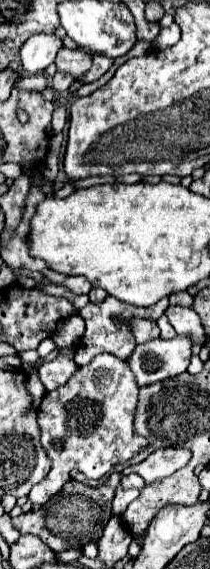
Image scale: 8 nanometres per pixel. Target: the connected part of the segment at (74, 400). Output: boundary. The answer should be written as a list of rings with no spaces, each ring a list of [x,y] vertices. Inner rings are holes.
[[[110,353],[96,355],[88,365],[78,367],[66,385],[46,393],[38,407],[40,443],[46,447],[46,455],[52,461],[48,475],[32,487],[30,501],[36,505],[48,503],[66,481],[70,481],[70,471],[78,469],[88,479],[102,479],[112,467],[130,461],[144,447],[148,439],[134,431],[134,415],[138,403],[136,377],[124,359]],[[52,439],[64,439],[64,449],[56,451],[50,443]]]

